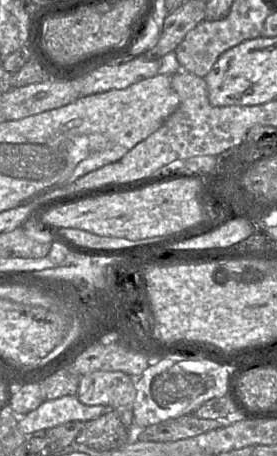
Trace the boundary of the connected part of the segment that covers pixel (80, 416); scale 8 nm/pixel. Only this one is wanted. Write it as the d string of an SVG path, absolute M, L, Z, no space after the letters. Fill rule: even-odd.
M65 395L54 400L45 400L39 407L19 418L18 429L24 435L46 430L70 422L87 422L111 409L103 405L85 405L76 395Z

